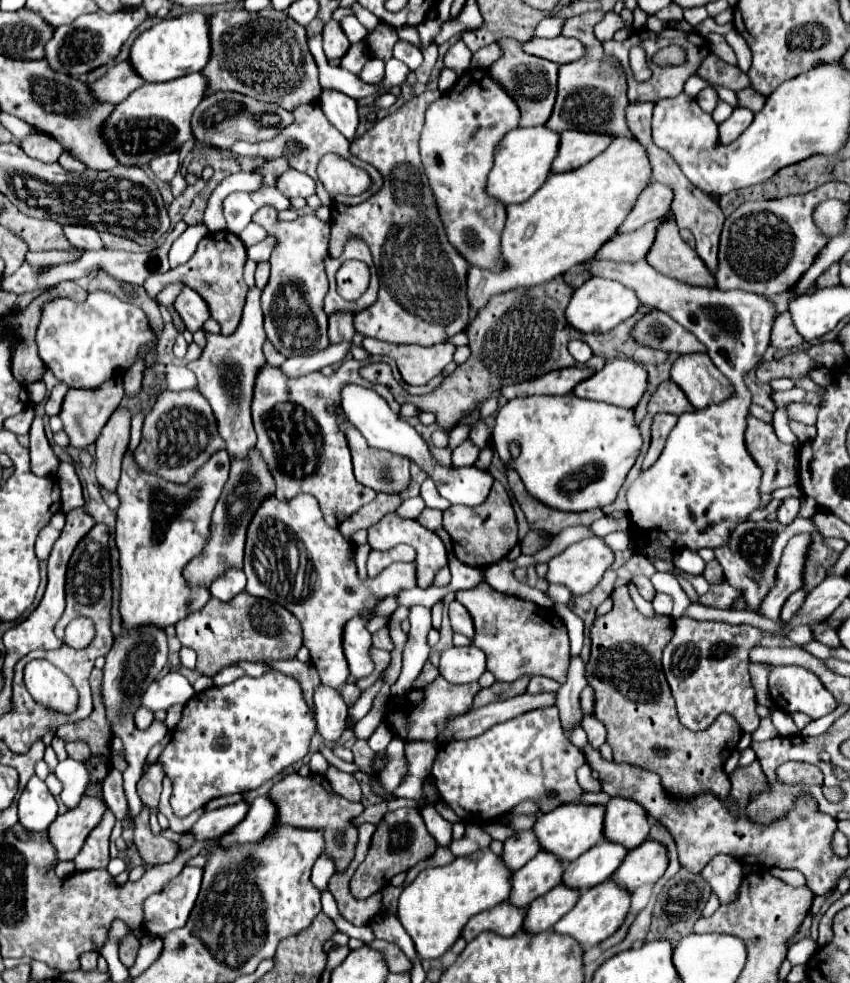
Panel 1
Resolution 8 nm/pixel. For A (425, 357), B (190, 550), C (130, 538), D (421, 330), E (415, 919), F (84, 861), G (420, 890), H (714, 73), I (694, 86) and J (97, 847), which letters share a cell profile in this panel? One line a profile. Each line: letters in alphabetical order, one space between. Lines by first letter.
A
B C
D
E G
F J
H
I

